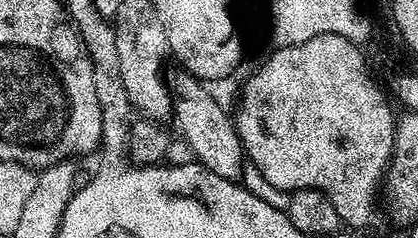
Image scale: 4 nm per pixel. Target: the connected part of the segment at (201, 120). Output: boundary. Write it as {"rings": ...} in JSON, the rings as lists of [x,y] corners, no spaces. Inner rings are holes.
{"rings":[[[172,67],[164,70],[165,83],[169,86],[169,94],[173,96],[173,112],[189,149],[196,160],[215,175],[225,177],[229,181],[237,181],[242,176],[247,164],[245,150],[241,147],[241,137],[237,134],[234,120],[227,111],[211,99],[208,88],[202,78],[188,73],[184,67]],[[229,117],[229,118],[228,118]]]}

